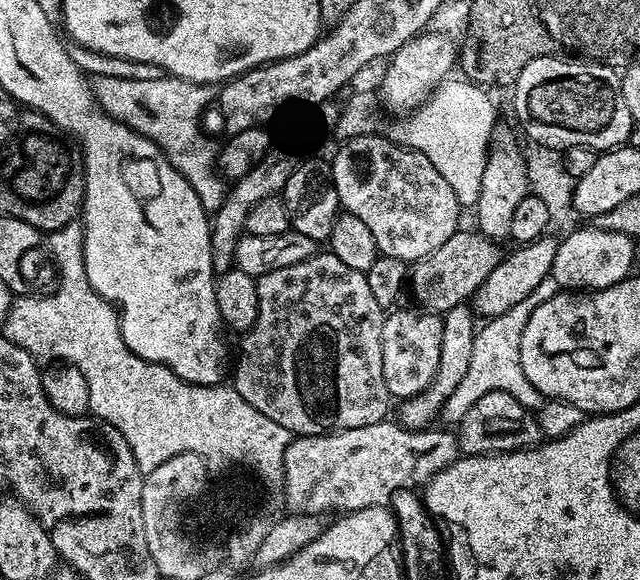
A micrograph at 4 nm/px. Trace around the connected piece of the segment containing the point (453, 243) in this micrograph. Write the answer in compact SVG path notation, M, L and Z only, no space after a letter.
M459 231L452 235L445 243L440 243L436 251L432 251L427 257L413 262L408 269L408 289L414 292L417 304L423 310L443 314L452 307L465 305L474 296L474 292L492 275L492 271L502 260L503 250L497 249L495 242L477 231L465 233Z

